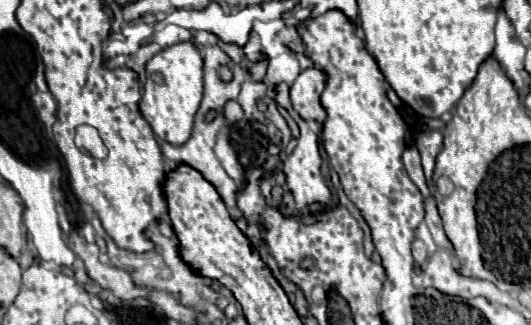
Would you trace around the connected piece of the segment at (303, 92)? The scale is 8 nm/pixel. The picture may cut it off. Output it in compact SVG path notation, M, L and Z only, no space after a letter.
M310 67L304 69L296 81L290 87L290 101L294 111L302 117L302 119L314 119L318 123L322 123L326 119L326 111L320 105L320 93L324 89L326 77L320 69Z

